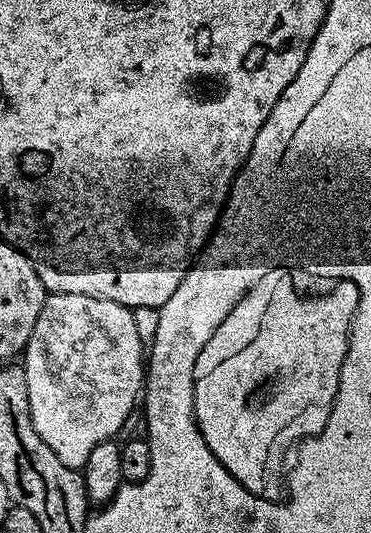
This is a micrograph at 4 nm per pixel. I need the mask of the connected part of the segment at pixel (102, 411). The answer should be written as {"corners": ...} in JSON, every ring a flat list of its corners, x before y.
{"corners":[[46,293,43,309,39,312,34,331,31,332,31,339,25,345,21,365,27,376,28,402,31,408,32,423,35,424,36,431,39,432,39,436,44,443,68,467,82,469,85,462,87,462,87,458,89,458,91,450,103,443,103,441,116,437,116,433,122,428,132,412,136,400,138,403,144,385,145,344,141,342,141,334,134,314,136,313,130,307,116,304,115,301,103,300,93,296,83,296,77,293]]}

